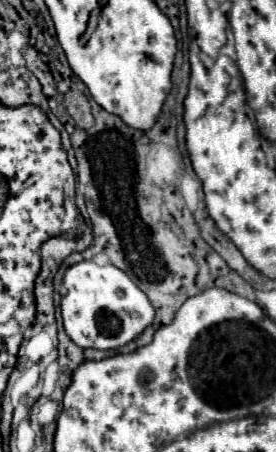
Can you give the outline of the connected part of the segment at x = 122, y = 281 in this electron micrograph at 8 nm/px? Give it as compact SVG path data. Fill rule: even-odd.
M93 260L77 262L65 270L63 286L67 288L67 294L61 296L63 326L67 328L67 336L81 348L111 350L125 346L153 322L155 310L149 298L113 264L97 266Z

